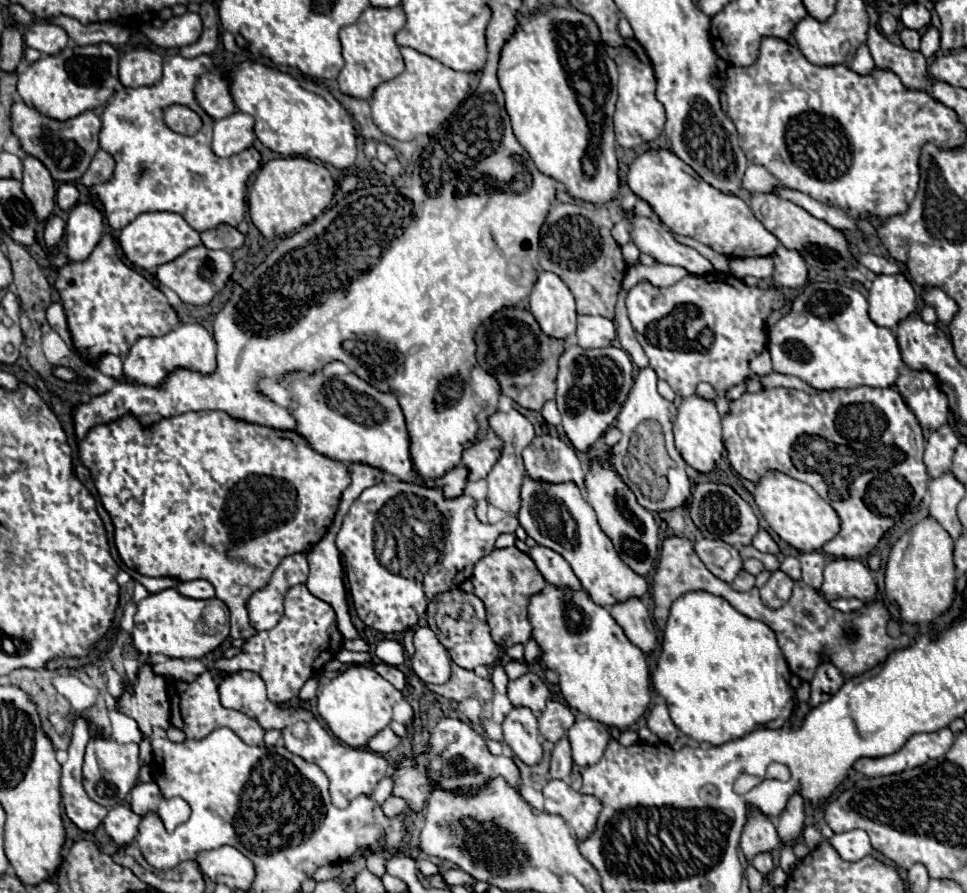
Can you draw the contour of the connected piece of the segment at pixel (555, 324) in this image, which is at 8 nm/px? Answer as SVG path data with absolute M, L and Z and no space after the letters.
M540 272L530 294L530 312L550 338L576 336L576 304L570 288L552 272Z

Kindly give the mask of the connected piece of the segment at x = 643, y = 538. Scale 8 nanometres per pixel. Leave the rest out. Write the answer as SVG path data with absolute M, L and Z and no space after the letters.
M592 462L586 474L586 498L592 504L600 528L612 540L620 558L640 576L648 576L654 572L654 564L658 560L658 526L652 512L644 510L630 488L620 480L620 476L602 462Z

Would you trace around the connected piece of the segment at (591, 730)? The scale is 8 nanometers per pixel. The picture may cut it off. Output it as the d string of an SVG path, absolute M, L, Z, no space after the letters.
M576 720L568 730L568 740L572 744L572 758L578 766L598 764L602 752L610 742L610 732L604 724L596 720Z

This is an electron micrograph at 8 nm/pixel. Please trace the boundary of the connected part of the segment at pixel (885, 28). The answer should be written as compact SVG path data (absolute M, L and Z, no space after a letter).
M882 12L880 14L880 26L882 26L882 32L886 36L890 36L890 34L894 34L898 30L898 20L890 12Z

